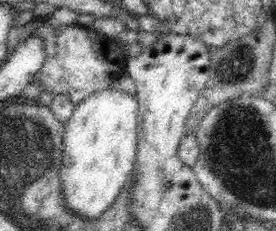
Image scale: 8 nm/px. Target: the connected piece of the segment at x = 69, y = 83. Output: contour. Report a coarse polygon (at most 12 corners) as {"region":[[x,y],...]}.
{"region":[[37,26],[41,90],[78,105],[115,87],[129,54],[106,34]]}

